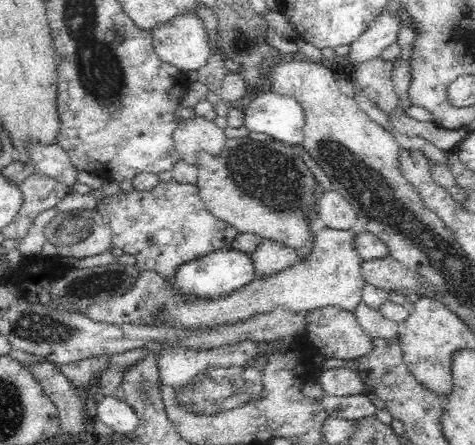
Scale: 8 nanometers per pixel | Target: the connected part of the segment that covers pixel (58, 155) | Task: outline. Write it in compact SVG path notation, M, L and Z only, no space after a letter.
M59 144L38 147L32 154L33 165L41 175L49 176L61 184L66 184L69 193L73 193L73 184L77 183L79 171L71 165L69 156Z

